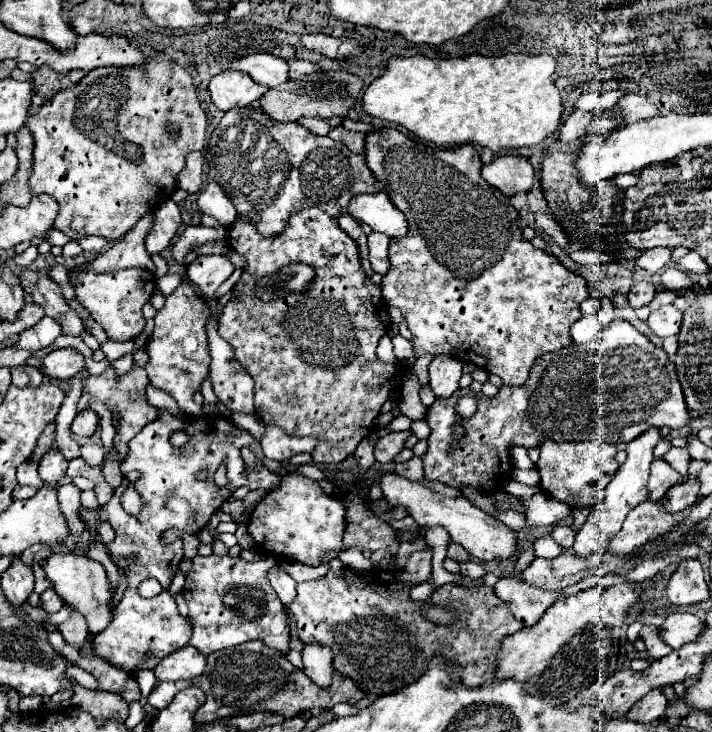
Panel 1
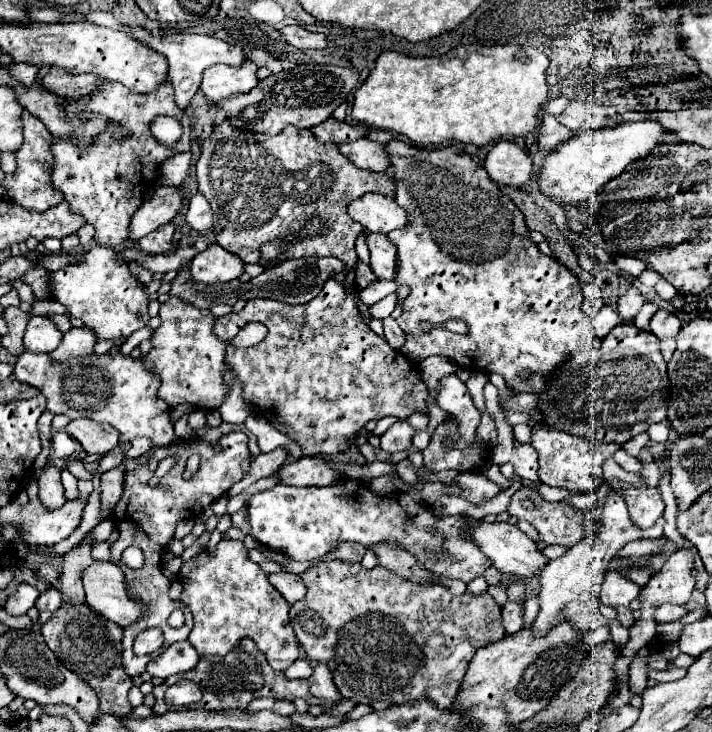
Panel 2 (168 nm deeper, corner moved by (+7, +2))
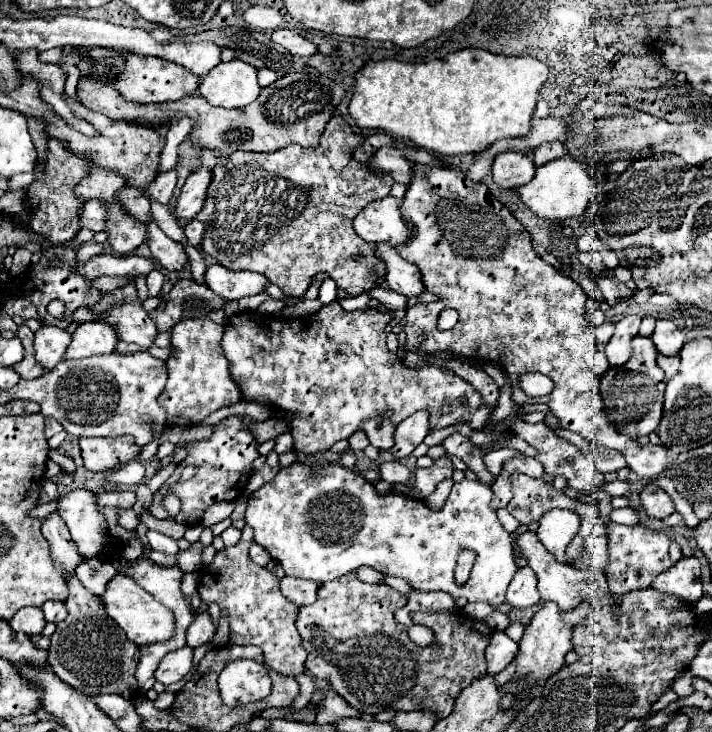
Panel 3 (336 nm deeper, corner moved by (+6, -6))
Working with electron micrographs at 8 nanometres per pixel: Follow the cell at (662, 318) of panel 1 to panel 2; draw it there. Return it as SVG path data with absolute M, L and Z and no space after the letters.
M657 312L653 318L651 318L651 332L657 336L657 338L673 338L679 334L683 326L683 320L677 318L675 314L665 314L665 312Z

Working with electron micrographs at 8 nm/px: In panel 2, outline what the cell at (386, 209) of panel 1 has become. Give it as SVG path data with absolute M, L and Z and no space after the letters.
M365 194L349 204L347 214L363 224L369 232L389 234L391 230L403 228L407 222L407 212L399 208L393 196L383 194Z

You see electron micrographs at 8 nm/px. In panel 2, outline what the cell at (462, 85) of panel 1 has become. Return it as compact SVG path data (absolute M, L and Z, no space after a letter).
M457 46L455 56L411 58L399 52L381 52L367 80L357 88L353 118L367 126L393 130L407 136L417 146L439 146L449 140L485 146L495 138L527 136L537 126L539 108L547 100L545 70L549 58L533 46Z

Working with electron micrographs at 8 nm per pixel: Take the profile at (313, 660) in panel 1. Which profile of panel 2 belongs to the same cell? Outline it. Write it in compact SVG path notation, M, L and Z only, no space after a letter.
M317 664L313 668L313 674L309 678L309 684L311 684L311 694L319 700L325 700L327 704L323 706L325 712L331 710L331 704L337 704L341 700L341 694L337 690L337 686L333 684L333 678L331 678L331 672L327 668L327 664Z

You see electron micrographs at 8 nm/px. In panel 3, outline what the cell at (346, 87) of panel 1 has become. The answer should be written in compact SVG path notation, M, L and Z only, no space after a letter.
M286 74L284 78L276 80L274 84L266 86L262 90L262 94L258 96L258 100L254 100L252 104L244 106L244 108L234 108L234 110L228 110L228 108L218 108L218 106L212 106L208 104L202 96L190 96L190 98L182 98L178 102L164 102L164 104L134 104L134 102L126 102L118 90L114 90L110 84L106 82L98 82L90 76L82 76L78 80L78 88L76 88L76 96L78 100L88 106L90 110L94 112L100 112L108 118L114 118L114 120L126 120L126 122L136 122L136 120L150 120L150 122L156 122L160 126L168 126L172 120L176 120L178 116L190 116L194 126L192 126L192 140L194 144L198 146L204 146L204 148L210 148L210 150L216 150L220 154L230 154L230 152L236 152L236 150L248 150L248 152L276 152L288 144L300 144L302 148L316 148L318 146L318 140L324 132L324 126L328 124L328 120L332 118L336 106L342 102L342 98L346 96L348 92L348 86L342 84L342 82L334 82L334 80L328 80L326 76L310 76L310 74Z

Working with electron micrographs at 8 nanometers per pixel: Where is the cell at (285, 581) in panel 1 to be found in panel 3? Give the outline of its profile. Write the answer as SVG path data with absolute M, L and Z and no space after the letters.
M284 576L280 580L280 590L296 606L304 606L304 604L312 604L316 600L318 584L316 582L310 582L310 580L302 580L302 578Z

